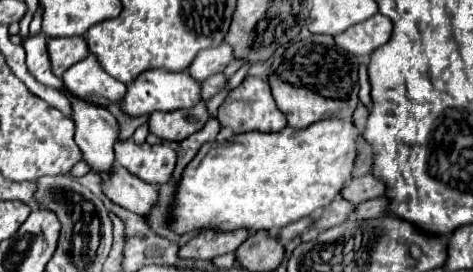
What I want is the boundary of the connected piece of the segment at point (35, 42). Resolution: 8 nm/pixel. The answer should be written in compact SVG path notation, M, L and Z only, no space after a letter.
M42 31L36 35L28 35L22 41L22 47L26 51L26 65L28 65L30 73L40 83L60 89L62 81L56 75L52 75L52 69L50 69L50 59L48 59L48 51L46 51L46 35Z

